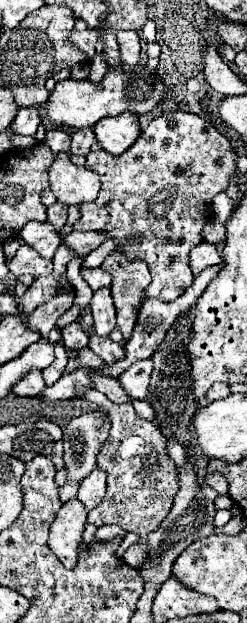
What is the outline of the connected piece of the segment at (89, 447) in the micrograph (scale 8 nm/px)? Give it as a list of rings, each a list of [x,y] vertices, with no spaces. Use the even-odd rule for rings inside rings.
[[[88,410],[68,422],[62,438],[68,484],[80,484],[96,468],[96,456],[104,446],[110,428],[110,418],[98,410]]]

